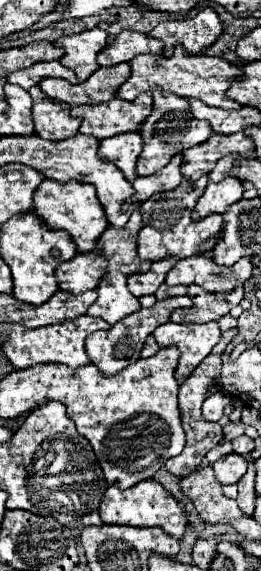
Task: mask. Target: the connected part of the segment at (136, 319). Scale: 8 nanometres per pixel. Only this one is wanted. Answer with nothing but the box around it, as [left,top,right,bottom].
[85,296,191,376]

